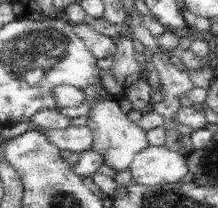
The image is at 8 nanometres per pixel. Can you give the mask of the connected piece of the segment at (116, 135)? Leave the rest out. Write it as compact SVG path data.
M111 94L99 95L99 99L90 105L88 109L87 125L91 128L94 141L91 150L97 150L103 154L103 164L113 168L113 177L120 171L130 167L134 157L150 145L146 131L123 113L119 106L119 98Z

